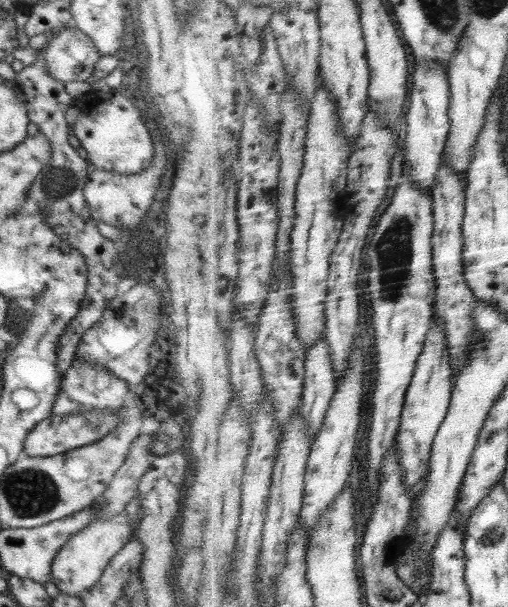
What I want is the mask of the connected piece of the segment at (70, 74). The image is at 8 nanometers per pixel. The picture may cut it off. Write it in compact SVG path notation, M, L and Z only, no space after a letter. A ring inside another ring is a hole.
M73 24L64 28L59 34L54 35L43 55L46 62L46 72L53 79L57 79L63 84L70 81L89 83L89 80L92 79L95 63L101 56L100 52L94 47L93 41Z

